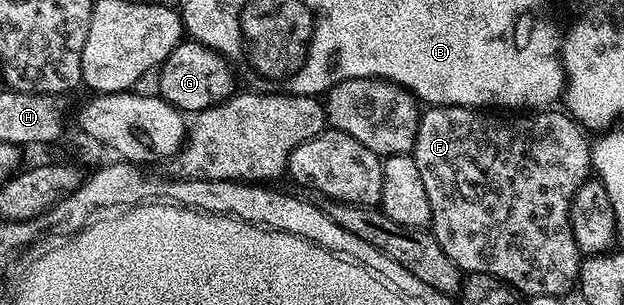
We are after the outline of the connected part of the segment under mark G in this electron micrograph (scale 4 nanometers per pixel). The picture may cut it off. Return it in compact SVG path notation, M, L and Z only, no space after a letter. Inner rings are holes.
M190 39L180 41L178 47L163 60L162 65L158 66L158 73L158 96L168 101L174 109L187 115L200 113L211 105L220 105L237 89L232 66L228 65L226 59L217 51L205 47L200 41Z

